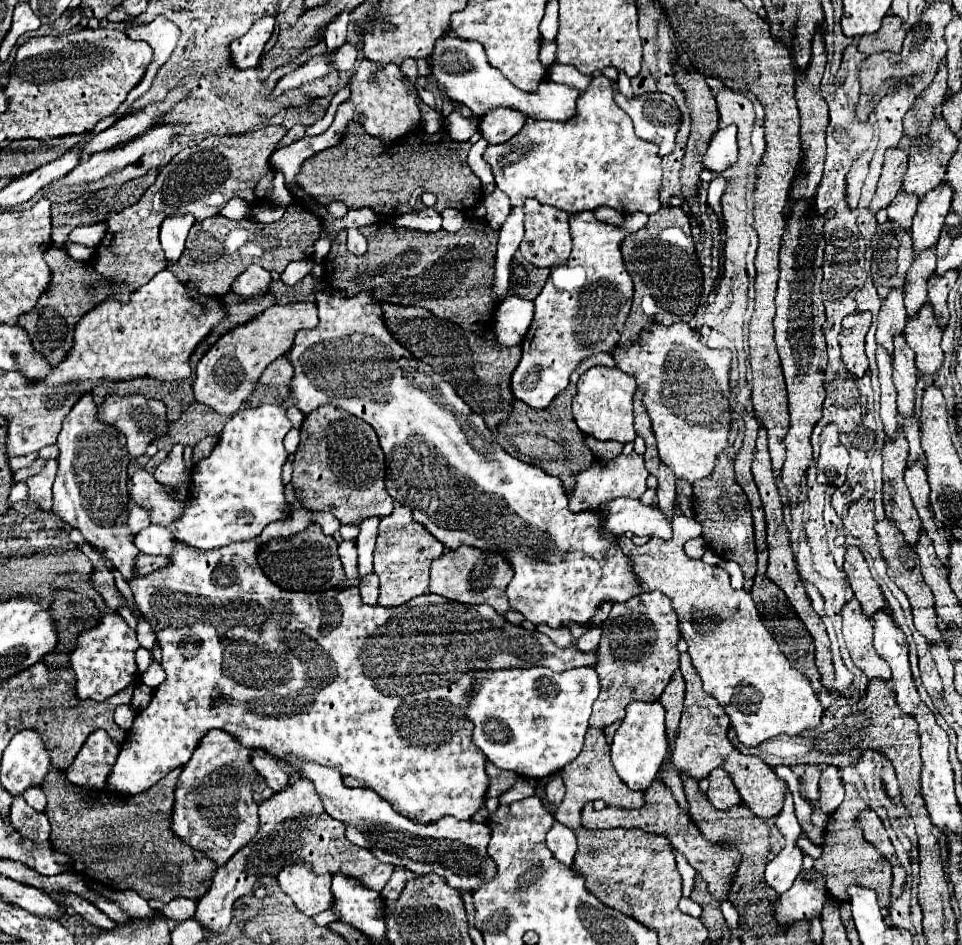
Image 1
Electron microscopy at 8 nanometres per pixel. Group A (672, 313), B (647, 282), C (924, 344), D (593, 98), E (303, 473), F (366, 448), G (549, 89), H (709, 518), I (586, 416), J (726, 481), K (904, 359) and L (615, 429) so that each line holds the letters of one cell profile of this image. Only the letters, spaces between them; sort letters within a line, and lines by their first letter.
A B
C
D
E F
G
H J
I L
K

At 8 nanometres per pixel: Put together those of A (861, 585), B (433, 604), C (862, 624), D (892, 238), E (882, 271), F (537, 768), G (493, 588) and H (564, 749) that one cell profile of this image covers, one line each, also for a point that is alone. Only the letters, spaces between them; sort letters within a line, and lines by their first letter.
A
B
C
D E
F H
G

